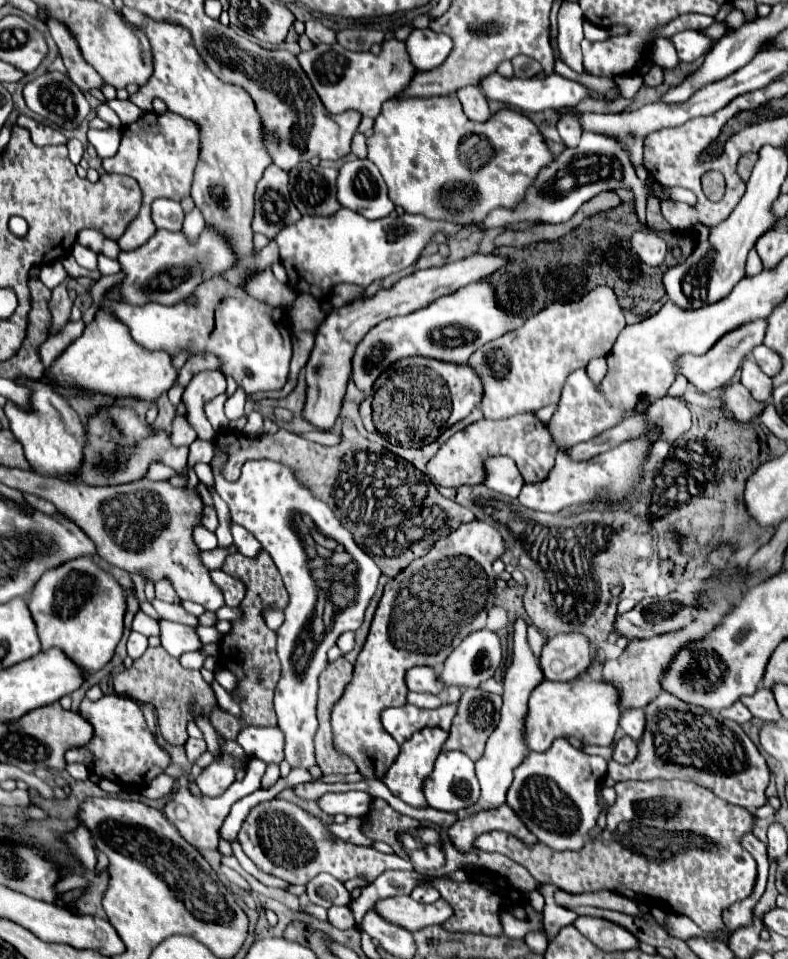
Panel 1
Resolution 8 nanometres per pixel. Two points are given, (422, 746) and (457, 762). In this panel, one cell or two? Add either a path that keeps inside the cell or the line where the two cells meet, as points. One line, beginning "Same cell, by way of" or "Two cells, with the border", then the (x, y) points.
Two cells, with the border (427, 807), (426, 797), (423, 795), (422, 792), (422, 784), (423, 781), (432, 773), (436, 760), (438, 759), (440, 752), (443, 751)

